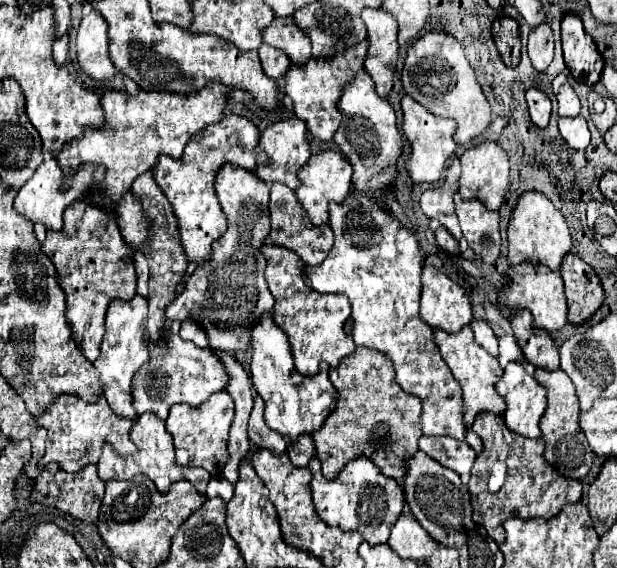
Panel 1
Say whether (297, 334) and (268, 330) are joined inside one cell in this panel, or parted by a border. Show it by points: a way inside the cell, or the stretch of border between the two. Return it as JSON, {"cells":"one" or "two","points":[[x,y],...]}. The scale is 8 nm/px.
{"cells":"two","points":[[273,310],[276,325],[288,336],[296,369],[304,375],[315,375],[320,370],[320,364],[324,362],[328,363],[328,367],[331,370]]}

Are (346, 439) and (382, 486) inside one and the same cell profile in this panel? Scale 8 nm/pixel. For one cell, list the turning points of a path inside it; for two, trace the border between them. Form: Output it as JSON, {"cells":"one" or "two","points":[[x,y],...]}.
{"cells":"two","points":[[327,479],[335,479],[345,464],[348,464],[358,455],[367,454],[372,463],[379,467],[384,475],[393,477],[399,484],[402,484]]}

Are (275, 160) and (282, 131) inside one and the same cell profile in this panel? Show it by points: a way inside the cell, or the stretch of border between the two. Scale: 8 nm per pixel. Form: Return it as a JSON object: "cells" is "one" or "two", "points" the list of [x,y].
{"cells":"one","points":[[288,144]]}

